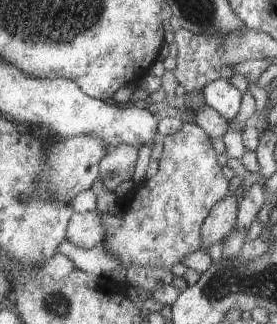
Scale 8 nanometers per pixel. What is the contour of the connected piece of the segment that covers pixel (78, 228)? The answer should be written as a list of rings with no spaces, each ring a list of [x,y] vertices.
[[[96,210],[76,212],[70,221],[67,240],[78,247],[93,249],[106,239],[106,230],[102,214]]]

